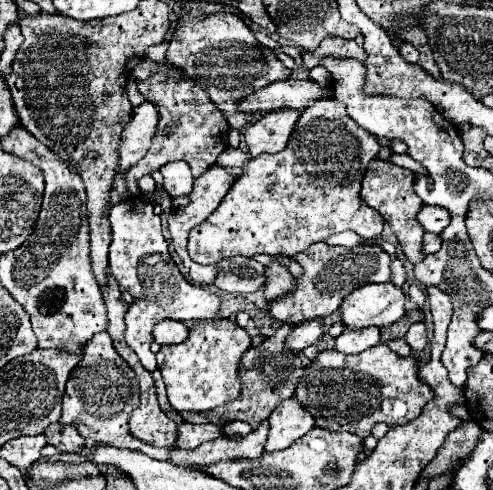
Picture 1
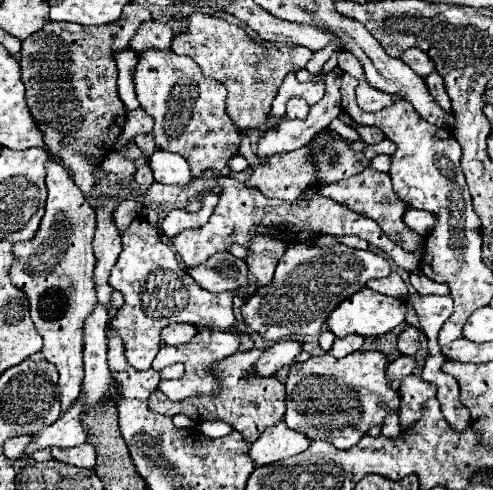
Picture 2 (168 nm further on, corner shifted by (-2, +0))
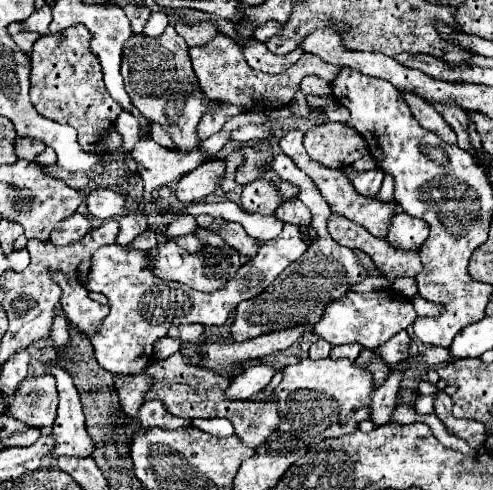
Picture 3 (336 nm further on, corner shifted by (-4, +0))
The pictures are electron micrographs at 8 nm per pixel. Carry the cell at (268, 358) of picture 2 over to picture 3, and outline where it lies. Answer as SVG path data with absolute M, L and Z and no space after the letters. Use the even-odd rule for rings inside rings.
M262 360L260 364L246 368L230 384L228 396L232 396L234 400L236 398L254 398L260 390L264 390L270 384L274 372L276 372L276 366L270 364L268 360Z

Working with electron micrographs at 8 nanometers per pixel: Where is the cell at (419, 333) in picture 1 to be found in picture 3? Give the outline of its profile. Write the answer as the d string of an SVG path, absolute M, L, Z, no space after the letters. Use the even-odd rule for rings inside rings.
M398 332L396 336L392 336L392 340L388 340L388 344L382 344L380 348L376 348L380 352L380 356L388 362L388 364L400 364L404 360L410 358L410 336L408 332Z

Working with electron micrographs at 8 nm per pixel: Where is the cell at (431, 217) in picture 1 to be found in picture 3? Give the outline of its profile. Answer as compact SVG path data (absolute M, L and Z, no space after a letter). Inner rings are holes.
M396 214L390 228L388 228L388 242L394 248L404 250L418 250L424 240L428 238L428 224L420 218L414 218L410 214Z

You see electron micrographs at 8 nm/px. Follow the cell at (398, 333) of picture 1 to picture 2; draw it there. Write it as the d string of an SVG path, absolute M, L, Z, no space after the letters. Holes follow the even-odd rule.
M404 322L404 324L400 324L398 328L394 328L394 330L390 330L388 334L384 334L384 336L372 336L372 338L366 338L364 340L364 344L362 344L362 352L364 350L378 350L378 352L382 352L386 358L388 358L388 362L394 362L400 354L398 354L398 348L396 348L396 340L398 340L398 332L400 330L404 330L408 324Z

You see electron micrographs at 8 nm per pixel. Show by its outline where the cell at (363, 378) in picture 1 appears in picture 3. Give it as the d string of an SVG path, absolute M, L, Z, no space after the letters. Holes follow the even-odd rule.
M348 358L300 360L284 368L284 378L276 388L280 430L294 434L304 444L318 444L326 438L346 436L358 430L362 420L370 420L370 402L374 392L372 372L356 366Z

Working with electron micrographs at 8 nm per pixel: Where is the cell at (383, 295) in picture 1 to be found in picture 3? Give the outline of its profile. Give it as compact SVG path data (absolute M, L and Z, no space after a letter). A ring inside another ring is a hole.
M392 288L376 292L348 292L348 296L342 296L340 300L334 300L328 306L328 312L324 312L324 320L320 320L320 324L316 324L314 330L332 346L358 342L364 348L378 348L394 334L408 328L414 320L416 310L412 302Z

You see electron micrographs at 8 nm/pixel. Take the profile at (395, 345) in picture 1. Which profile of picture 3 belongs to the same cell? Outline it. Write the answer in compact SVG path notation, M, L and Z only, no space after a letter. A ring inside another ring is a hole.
M392 370L384 384L372 394L372 422L376 426L388 424L392 410L396 408L396 394L400 390L404 370Z

